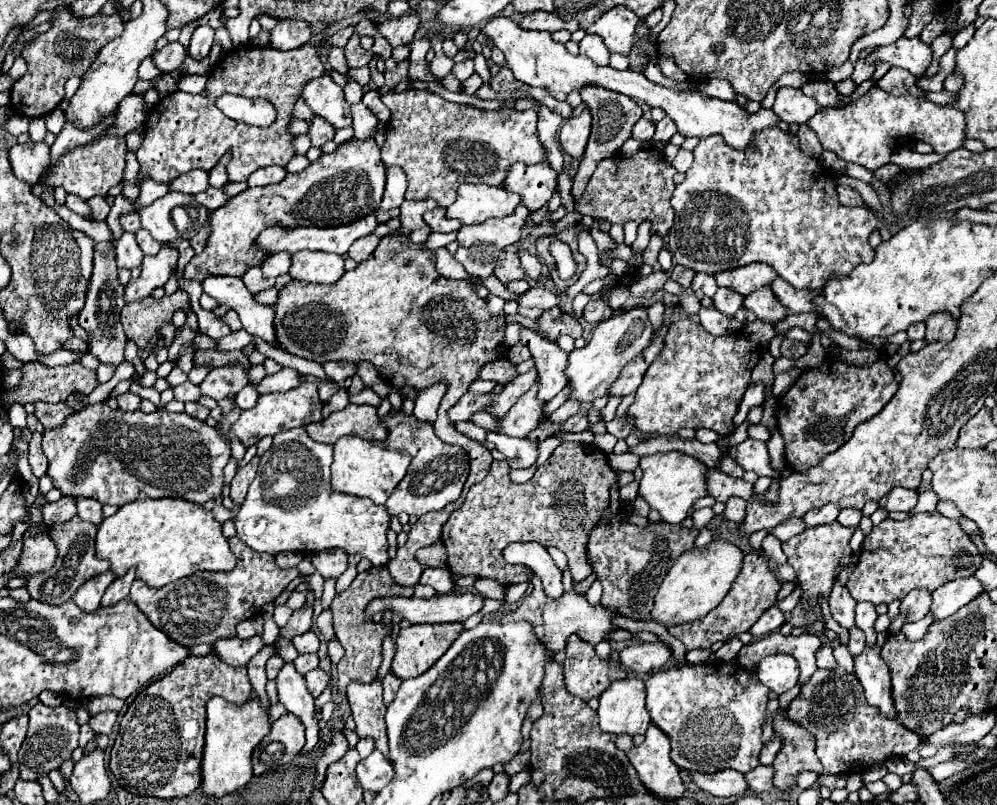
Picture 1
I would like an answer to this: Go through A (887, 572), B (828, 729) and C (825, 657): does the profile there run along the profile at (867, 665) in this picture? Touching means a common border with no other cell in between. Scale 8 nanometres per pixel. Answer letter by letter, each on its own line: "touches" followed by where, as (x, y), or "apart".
A: apart
B: touches (868, 702)
C: apart

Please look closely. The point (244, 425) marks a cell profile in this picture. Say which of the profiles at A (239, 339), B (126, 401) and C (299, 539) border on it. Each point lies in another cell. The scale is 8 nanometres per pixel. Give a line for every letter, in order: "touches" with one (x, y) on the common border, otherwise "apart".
A: apart
B: apart
C: touches (288, 429)

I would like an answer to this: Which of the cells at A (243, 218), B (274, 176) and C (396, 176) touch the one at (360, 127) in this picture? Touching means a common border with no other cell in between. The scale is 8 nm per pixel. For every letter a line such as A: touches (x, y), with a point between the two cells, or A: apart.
A: touches (362, 139)
B: apart
C: apart

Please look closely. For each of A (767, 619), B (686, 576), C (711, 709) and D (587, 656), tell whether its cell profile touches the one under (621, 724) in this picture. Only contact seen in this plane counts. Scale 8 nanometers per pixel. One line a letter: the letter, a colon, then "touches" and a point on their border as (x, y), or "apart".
A: apart
B: apart
C: touches (645, 703)
D: touches (612, 682)

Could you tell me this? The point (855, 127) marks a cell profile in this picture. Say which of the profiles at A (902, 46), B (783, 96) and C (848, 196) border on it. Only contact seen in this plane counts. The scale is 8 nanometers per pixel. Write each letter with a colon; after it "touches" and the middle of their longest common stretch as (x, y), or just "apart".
A: apart
B: touches (813, 115)
C: apart

